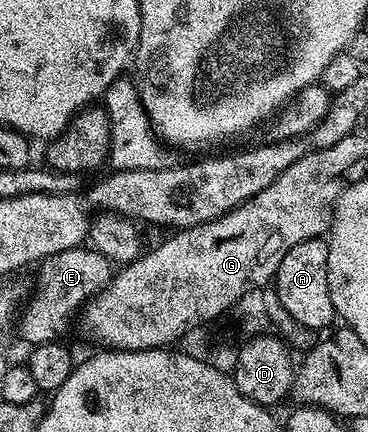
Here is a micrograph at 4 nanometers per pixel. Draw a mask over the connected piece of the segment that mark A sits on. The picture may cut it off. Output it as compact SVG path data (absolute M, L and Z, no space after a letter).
M313 237L296 243L296 247L292 247L278 265L276 288L284 311L288 311L288 315L306 329L321 331L336 321L332 295L328 291L327 242L322 237Z

